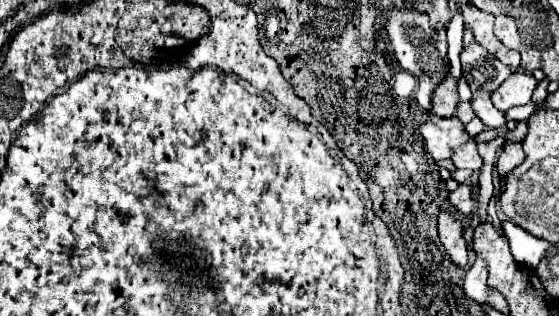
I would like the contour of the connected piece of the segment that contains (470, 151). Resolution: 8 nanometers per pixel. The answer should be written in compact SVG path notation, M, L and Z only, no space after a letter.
M467 142L465 146L457 148L453 152L451 162L453 162L455 168L467 168L467 170L473 170L473 172L477 172L483 166L483 160L481 160L481 156L477 152L477 144L475 142Z

